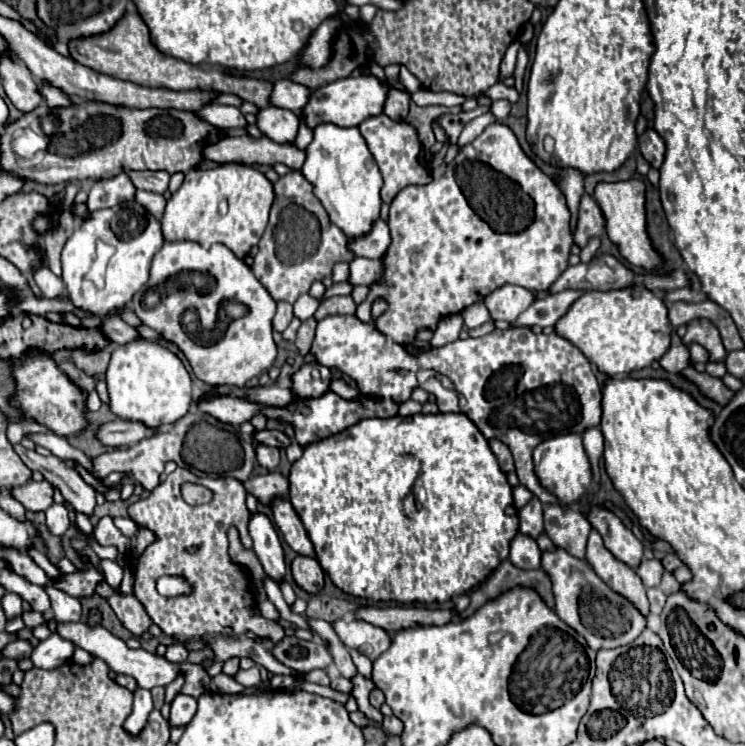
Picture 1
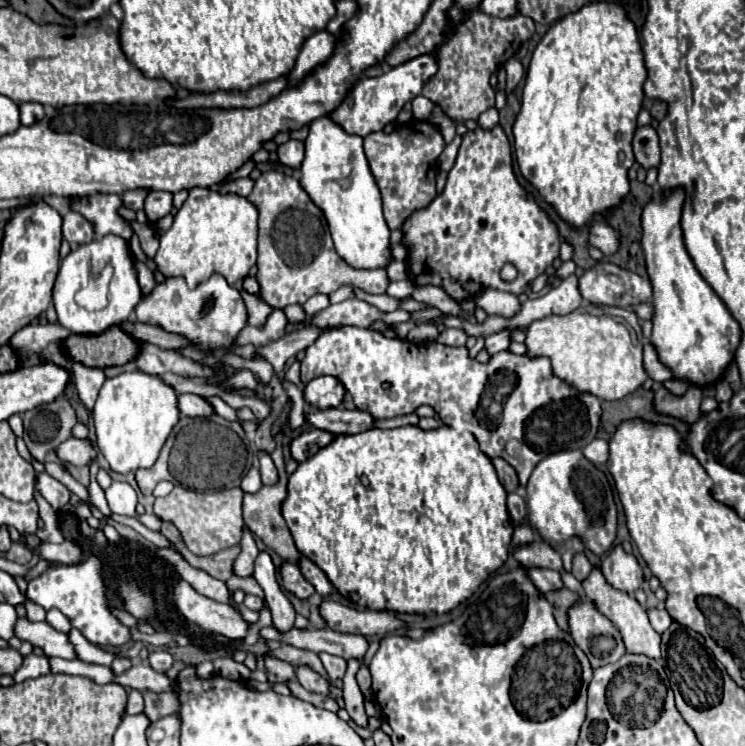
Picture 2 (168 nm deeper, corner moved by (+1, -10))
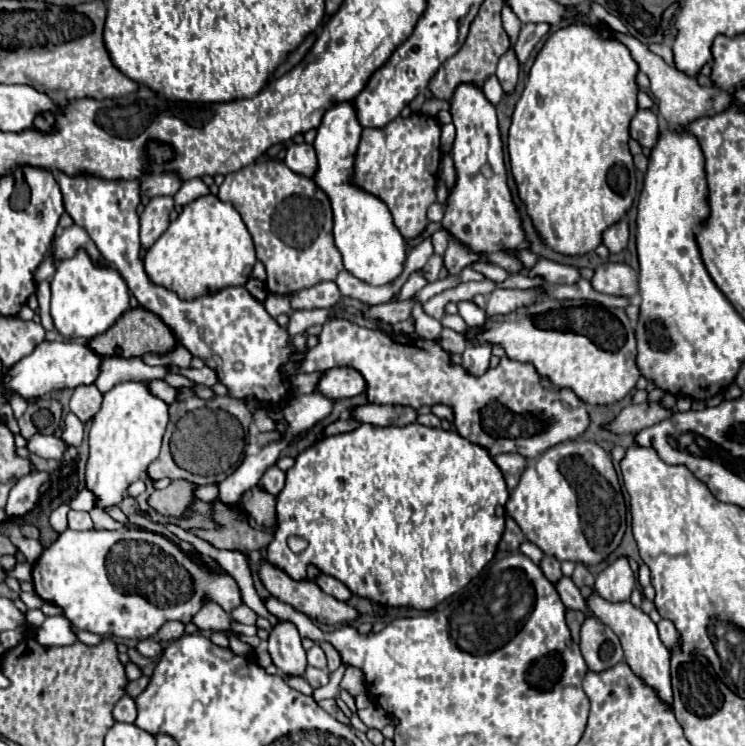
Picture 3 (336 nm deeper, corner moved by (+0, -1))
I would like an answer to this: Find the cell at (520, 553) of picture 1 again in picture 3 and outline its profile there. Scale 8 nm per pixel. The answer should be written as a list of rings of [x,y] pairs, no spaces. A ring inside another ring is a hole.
[[[562,577],[562,579],[556,583],[556,591],[558,591],[562,603],[564,603],[568,609],[582,609],[582,611],[588,609],[584,597],[580,595],[578,587],[574,585],[574,581],[572,581],[570,577]]]

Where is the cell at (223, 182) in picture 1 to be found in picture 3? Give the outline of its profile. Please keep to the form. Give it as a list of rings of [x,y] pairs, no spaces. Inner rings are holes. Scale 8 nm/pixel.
[[[202,195],[188,203],[144,257],[150,281],[176,291],[182,299],[196,299],[210,289],[244,285],[254,263],[254,241],[238,209],[214,195]]]

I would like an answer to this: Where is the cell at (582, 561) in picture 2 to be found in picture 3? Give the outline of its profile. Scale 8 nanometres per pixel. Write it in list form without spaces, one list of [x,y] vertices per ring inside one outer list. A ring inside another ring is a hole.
[[[576,563],[576,569],[574,569],[574,575],[572,575],[572,581],[582,587],[582,585],[588,585],[588,587],[594,587],[594,577],[592,573],[588,571],[588,567],[584,563]]]

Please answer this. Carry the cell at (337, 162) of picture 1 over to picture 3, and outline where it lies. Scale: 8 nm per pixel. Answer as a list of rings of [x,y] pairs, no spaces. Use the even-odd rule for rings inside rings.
[[[338,103],[332,109],[328,109],[322,117],[320,127],[316,129],[316,139],[314,139],[314,149],[316,149],[316,157],[318,157],[318,169],[314,173],[314,183],[328,195],[330,205],[332,205],[332,213],[334,213],[334,239],[336,239],[336,247],[344,257],[344,267],[346,271],[350,271],[354,277],[370,283],[370,285],[386,285],[392,279],[396,279],[402,269],[404,269],[404,259],[406,259],[406,243],[404,237],[400,235],[400,231],[394,227],[392,215],[388,211],[388,207],[384,205],[384,201],[380,201],[376,195],[360,189],[356,183],[352,183],[354,179],[354,161],[356,161],[356,149],[362,137],[362,127],[354,115],[354,107],[352,103]]]

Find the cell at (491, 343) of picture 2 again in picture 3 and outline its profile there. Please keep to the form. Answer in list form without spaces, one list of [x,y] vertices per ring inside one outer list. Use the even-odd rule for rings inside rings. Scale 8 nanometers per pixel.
[[[470,343],[464,351],[462,365],[472,375],[482,375],[488,369],[488,357],[492,355],[492,343]]]

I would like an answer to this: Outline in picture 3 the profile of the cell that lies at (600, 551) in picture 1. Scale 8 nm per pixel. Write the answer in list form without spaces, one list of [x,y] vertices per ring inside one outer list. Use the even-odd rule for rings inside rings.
[[[592,591],[590,597],[586,597],[586,603],[588,603],[588,609],[618,635],[622,649],[624,649],[624,661],[630,663],[632,671],[638,671],[638,675],[642,675],[642,679],[646,683],[650,683],[650,687],[654,687],[658,691],[658,695],[662,695],[662,699],[666,699],[666,703],[672,703],[670,651],[660,641],[656,623],[650,619],[650,615],[646,615],[642,609],[634,607],[630,601],[620,601],[620,603],[606,601],[596,591]]]

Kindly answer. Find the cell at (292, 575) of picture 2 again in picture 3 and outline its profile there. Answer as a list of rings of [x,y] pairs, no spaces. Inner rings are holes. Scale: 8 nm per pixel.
[[[418,423],[406,427],[360,425],[350,433],[314,443],[286,471],[286,485],[276,497],[278,527],[274,541],[267,547],[266,559],[296,581],[307,578],[308,563],[312,563],[360,597],[392,607],[434,609],[466,587],[496,555],[504,533],[506,501],[504,477],[488,451],[462,439],[456,431]],[[292,535],[308,541],[306,549],[298,554],[288,547]]]

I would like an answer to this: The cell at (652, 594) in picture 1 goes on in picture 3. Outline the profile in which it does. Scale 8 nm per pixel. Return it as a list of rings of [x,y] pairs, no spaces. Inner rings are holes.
[[[660,619],[658,623],[658,631],[660,631],[660,639],[668,649],[674,649],[678,645],[678,631],[674,627],[674,623],[670,619]]]

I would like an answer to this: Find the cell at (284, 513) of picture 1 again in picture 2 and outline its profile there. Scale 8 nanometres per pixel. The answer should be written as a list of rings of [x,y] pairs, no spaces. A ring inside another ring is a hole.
[[[301,558],[299,568],[301,568],[303,576],[313,584],[313,588],[315,588],[315,592],[317,592],[319,596],[327,598],[327,596],[333,592],[333,584],[329,584],[329,578],[327,578],[327,576],[325,576],[325,574],[323,574],[311,560]]]

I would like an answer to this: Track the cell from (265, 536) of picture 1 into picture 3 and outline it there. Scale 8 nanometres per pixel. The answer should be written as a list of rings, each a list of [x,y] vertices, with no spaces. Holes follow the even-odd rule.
[[[278,621],[270,629],[268,651],[272,655],[274,665],[282,673],[304,675],[306,669],[306,651],[302,647],[298,629],[290,621]]]

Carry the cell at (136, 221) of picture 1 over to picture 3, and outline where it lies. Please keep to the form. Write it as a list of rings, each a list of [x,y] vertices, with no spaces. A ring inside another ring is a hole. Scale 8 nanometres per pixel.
[[[84,249],[76,251],[72,259],[62,259],[52,279],[52,319],[56,331],[70,339],[74,335],[92,339],[114,325],[114,321],[130,307],[130,291],[114,265],[100,265]]]

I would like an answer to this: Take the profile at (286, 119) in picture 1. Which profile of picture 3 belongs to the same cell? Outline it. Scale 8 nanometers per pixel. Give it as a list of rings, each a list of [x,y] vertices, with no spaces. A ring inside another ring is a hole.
[[[308,143],[290,145],[284,161],[294,173],[300,173],[306,177],[312,177],[316,171],[316,153],[314,153],[314,147]]]

